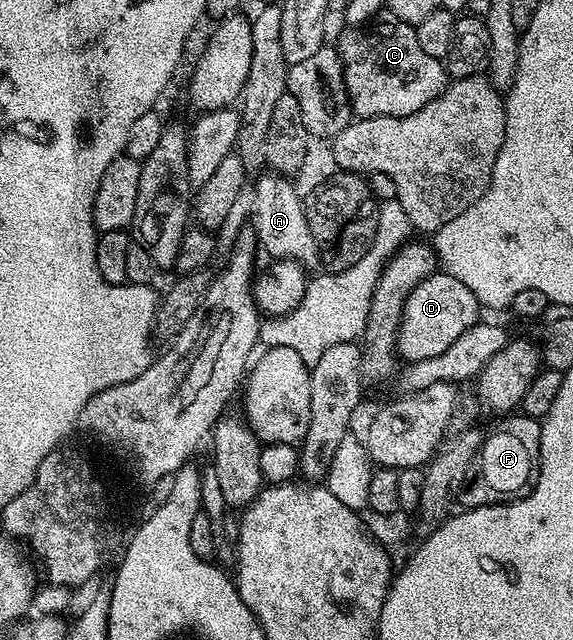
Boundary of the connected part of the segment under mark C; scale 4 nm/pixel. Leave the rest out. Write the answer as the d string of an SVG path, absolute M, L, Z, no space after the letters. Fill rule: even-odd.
M392 22L392 27L383 27L370 35L367 29L347 29L337 42L339 56L343 58L343 76L347 86L347 95L351 98L352 112L358 118L369 117L405 117L409 113L417 113L429 101L433 101L447 88L449 76L444 60L429 57L429 53L417 45L417 33L410 23Z

